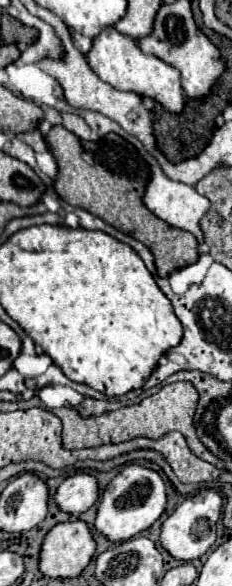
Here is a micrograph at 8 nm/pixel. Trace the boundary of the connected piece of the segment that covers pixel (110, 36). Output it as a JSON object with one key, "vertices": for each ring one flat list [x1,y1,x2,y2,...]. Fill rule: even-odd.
{"vertices":[[109,26,107,30,101,30,101,34,93,38,93,46,85,54,85,60,103,82,115,86,117,90,149,96,149,98,161,102,169,112,183,110,185,96,183,96,183,88,181,88,179,70,175,70,173,66,169,66,167,62,163,62,151,54,143,54,133,38,119,34,113,26]]}

